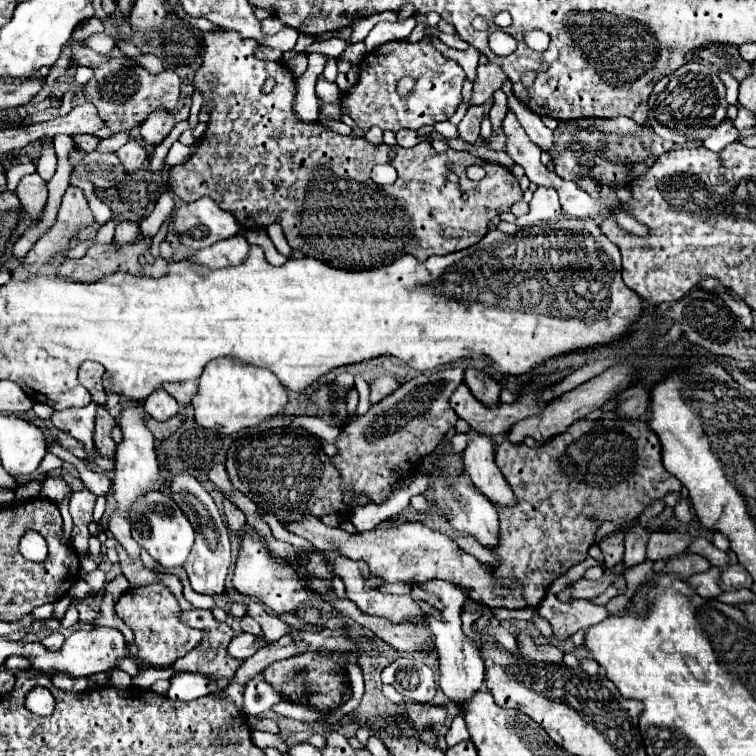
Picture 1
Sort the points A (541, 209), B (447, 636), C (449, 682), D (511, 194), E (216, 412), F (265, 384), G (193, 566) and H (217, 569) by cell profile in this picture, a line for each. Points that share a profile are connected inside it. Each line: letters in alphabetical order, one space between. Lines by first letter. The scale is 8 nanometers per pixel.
A
B C
D
E F
G H

